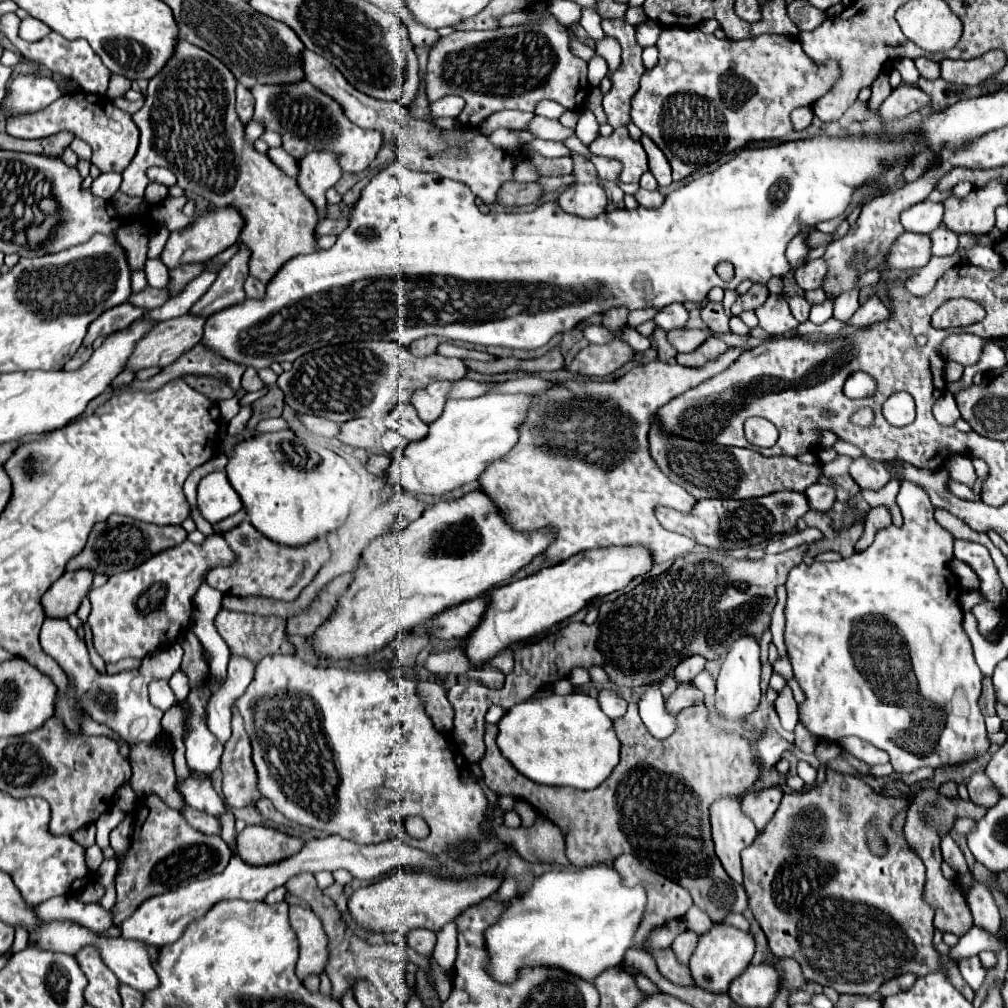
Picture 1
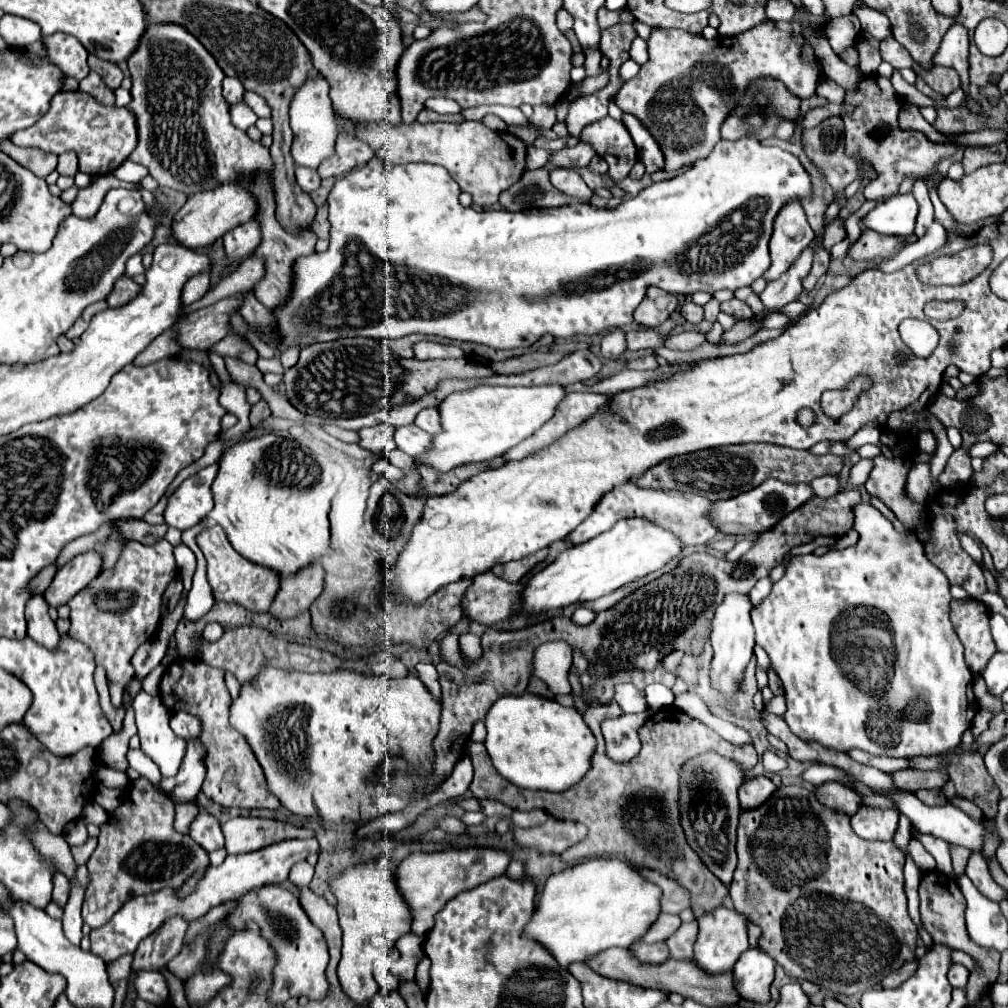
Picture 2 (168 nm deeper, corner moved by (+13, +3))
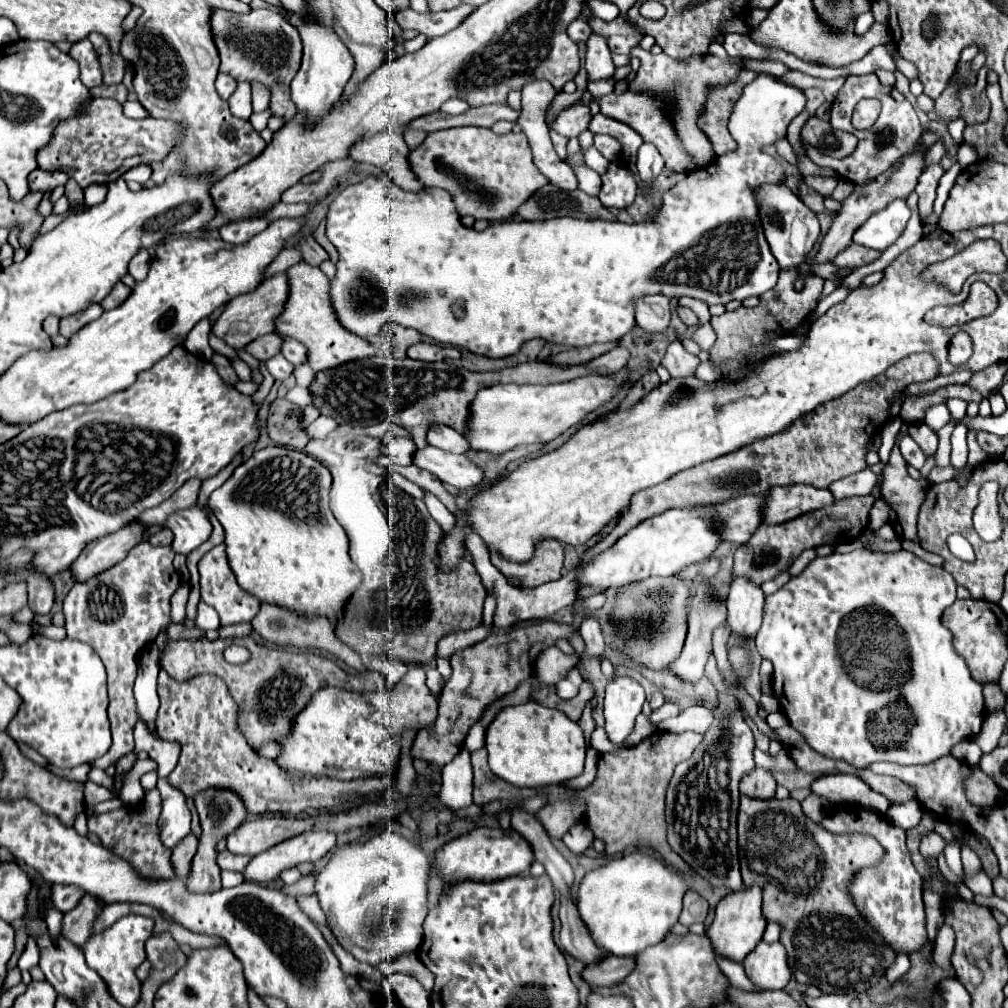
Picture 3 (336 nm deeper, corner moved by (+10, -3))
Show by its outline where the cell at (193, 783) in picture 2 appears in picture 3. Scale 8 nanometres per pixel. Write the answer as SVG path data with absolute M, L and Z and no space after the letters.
M158 779L158 789L162 793L162 813L158 821L160 837L166 847L174 849L190 831L190 809L186 805L186 795L168 779Z

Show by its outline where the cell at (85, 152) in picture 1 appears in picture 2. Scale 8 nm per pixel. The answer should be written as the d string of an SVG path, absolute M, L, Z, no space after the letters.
M69 151L69 153L63 153L63 155L59 157L57 171L59 171L59 175L75 177L75 173L77 173L77 155L75 155L73 151Z

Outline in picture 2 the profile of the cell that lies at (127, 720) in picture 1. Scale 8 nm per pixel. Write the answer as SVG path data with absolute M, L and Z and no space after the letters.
M33 595L27 601L25 617L27 617L27 635L41 643L47 649L55 649L59 643L59 631L51 617L47 615L47 601L43 595Z

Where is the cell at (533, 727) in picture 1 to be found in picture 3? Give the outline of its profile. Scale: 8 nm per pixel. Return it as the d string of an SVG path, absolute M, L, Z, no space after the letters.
M528 701L524 705L506 707L502 709L496 719L486 729L486 749L488 749L488 763L490 769L504 781L516 787L546 787L566 783L578 777L584 771L584 757L586 757L586 739L580 725L568 719L558 709L548 709L536 701Z

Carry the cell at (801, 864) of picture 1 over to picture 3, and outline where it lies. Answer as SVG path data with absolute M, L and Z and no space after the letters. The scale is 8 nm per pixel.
M740 799L738 813L738 845L740 845L740 867L744 887L758 885L762 889L762 911L766 921L774 921L782 927L780 943L788 955L788 967L798 983L816 985L822 993L864 993L870 987L876 987L886 969L896 961L896 951L886 945L884 937L868 925L862 913L856 909L856 903L850 895L850 885L854 875L864 869L878 865L884 857L884 847L868 835L836 835L824 829L820 823L814 823L804 817L800 801L788 799Z

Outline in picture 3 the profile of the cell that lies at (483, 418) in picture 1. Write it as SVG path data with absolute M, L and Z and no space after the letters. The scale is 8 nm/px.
M628 369L614 375L586 375L552 385L492 385L482 387L470 403L470 417L466 419L464 439L470 451L486 451L492 455L506 453L520 445L548 443L562 435L568 427L582 423L582 419L612 399L622 383L628 379Z

